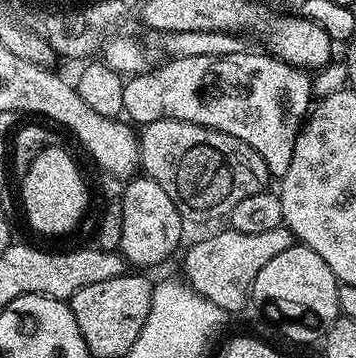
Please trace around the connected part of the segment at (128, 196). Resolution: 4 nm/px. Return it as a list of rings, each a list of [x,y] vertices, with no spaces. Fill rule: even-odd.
[[[137,176],[125,185],[128,186],[125,187],[124,194],[119,194],[118,197],[122,207],[122,239],[118,252],[132,267],[140,267],[136,265],[160,265],[179,247],[180,236],[184,233],[186,222],[177,211],[174,199],[170,199],[170,195],[166,195],[166,191],[162,191],[162,187],[158,187],[158,183],[151,181],[148,176]]]

